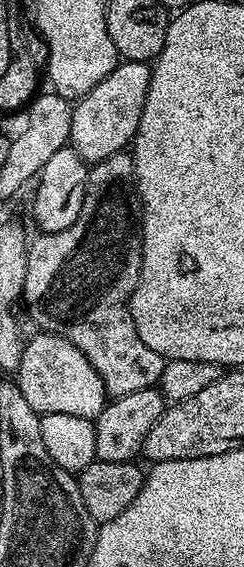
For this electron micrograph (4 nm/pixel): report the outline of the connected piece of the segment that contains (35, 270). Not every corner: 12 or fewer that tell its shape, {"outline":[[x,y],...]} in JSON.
{"outline":[[128,151],[79,218],[30,243],[23,293],[113,398],[166,361],[129,309],[141,202]]}

